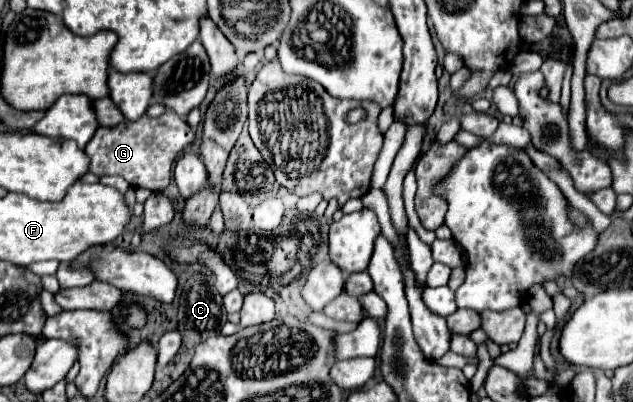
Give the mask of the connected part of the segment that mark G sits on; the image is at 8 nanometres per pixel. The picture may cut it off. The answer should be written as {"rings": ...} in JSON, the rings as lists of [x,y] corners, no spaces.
{"rings":[[[166,110],[158,118],[148,118],[144,114],[138,122],[120,122],[110,128],[100,126],[86,144],[86,154],[92,160],[90,172],[98,176],[120,174],[130,186],[162,192],[172,180],[172,166],[176,158],[192,140],[194,132],[188,128],[186,120],[178,118],[172,110]]]}

